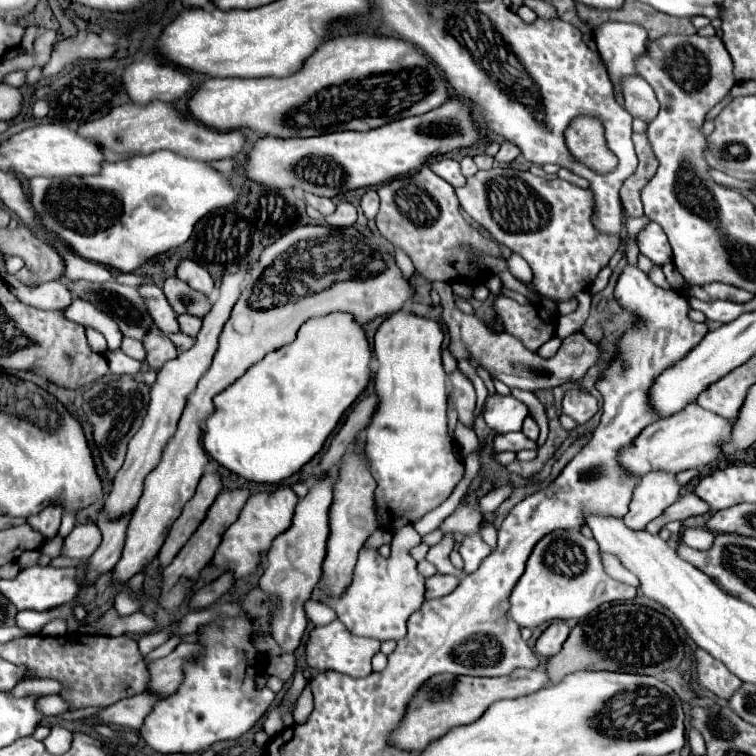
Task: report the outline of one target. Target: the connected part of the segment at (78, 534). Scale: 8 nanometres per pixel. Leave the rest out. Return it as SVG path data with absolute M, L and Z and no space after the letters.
M78 524L64 540L64 556L90 558L102 544L102 534L96 524Z

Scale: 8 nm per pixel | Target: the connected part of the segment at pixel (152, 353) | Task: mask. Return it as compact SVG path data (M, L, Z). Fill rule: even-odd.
M150 328L150 332L146 334L146 340L144 342L144 348L146 348L146 364L152 368L152 370L160 370L162 364L166 360L172 360L174 356L178 356L178 350L174 348L172 340L158 328Z

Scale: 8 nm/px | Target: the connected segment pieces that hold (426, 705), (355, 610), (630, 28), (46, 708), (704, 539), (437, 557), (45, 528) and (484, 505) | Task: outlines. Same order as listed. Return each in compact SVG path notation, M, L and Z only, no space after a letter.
M540 664L534 670L516 668L512 674L500 678L470 678L470 676L452 676L452 674L434 676L416 692L416 696L408 706L406 720L400 722L398 730L392 732L390 740L394 746L402 750L422 752L430 742L442 738L454 726L476 722L494 702L504 698L520 698L544 686L548 686L544 664Z
M402 526L392 532L392 554L390 558L380 556L376 548L362 548L358 562L352 572L352 582L340 596L324 598L324 588L316 586L312 600L330 606L338 620L346 624L352 634L374 638L380 642L400 640L406 636L406 620L424 602L424 576L416 570L416 560L408 554L410 548L422 542L414 526Z
M606 22L594 32L598 52L608 68L614 98L622 92L622 78L636 76L636 58L646 52L646 30L630 22Z
M46 696L40 700L38 704L40 712L44 712L46 716L58 716L58 714L64 714L70 710L70 704L62 698L62 696Z
M686 528L682 532L682 542L694 550L708 550L714 542L714 534L704 528Z
M446 534L444 540L440 540L436 546L432 546L426 554L426 560L432 562L438 570L438 574L450 574L450 576L458 576L462 578L464 572L462 570L456 570L450 560L448 560L448 554L452 552L452 546L454 546L454 540L452 540L452 534Z
M50 504L40 514L30 516L28 518L28 524L34 530L42 532L44 536L54 538L58 534L58 528L60 528L60 518L62 518L62 506L60 504Z
M510 485L501 486L490 490L481 500L478 510L481 514L495 512L496 509L513 492L514 487Z

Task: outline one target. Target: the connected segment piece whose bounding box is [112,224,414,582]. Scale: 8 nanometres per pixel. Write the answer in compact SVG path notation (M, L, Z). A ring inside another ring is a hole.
M324 224L298 226L268 246L248 274L242 294L226 322L212 366L190 394L186 412L178 422L178 430L162 450L158 466L146 476L144 492L128 524L122 560L114 566L114 582L126 582L152 562L166 540L170 524L180 516L184 504L194 490L208 464L202 448L202 424L214 412L212 398L226 386L234 384L252 364L268 352L290 344L302 322L330 312L350 312L364 324L376 316L388 316L400 310L414 296L410 280L406 280L394 262L394 256L382 246L374 246L354 226L330 228Z

